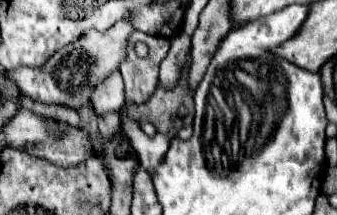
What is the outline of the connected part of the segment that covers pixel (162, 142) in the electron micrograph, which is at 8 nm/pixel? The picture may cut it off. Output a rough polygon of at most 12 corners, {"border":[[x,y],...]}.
{"border":[[120,115],[122,131],[142,167],[152,171],[170,147],[170,137],[148,137],[136,119]]}

